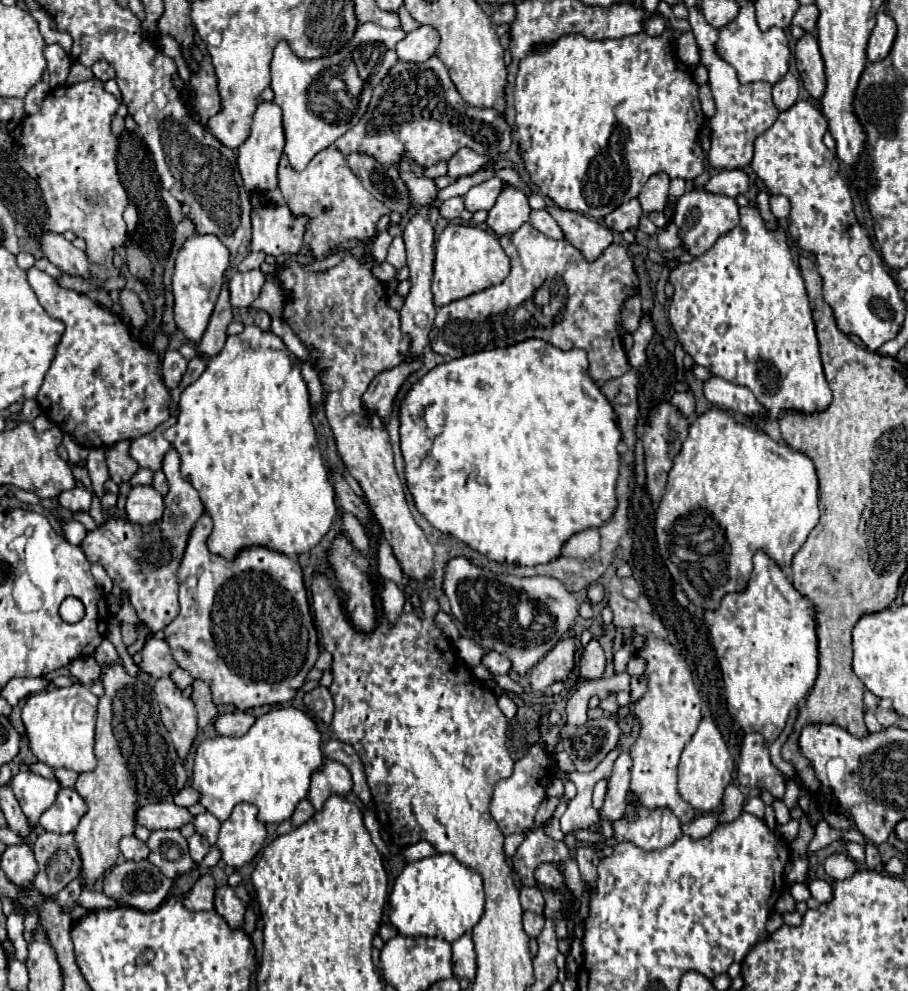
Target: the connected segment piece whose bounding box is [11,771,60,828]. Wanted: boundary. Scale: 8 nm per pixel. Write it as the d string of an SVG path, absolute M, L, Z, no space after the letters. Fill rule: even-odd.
M21 771L11 779L11 786L24 816L28 816L28 824L38 826L38 818L46 812L54 800L60 784L56 778L44 780L31 771Z

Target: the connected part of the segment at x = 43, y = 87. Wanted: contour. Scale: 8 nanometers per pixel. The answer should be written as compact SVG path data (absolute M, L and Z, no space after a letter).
M38 82L24 98L24 110L26 110L26 116L32 116L40 110L40 104L44 100L44 96L50 92L50 86L46 82Z

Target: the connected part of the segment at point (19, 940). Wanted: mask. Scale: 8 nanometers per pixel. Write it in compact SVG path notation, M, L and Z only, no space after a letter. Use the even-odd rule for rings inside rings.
M10 914L7 917L6 922L7 936L9 940L12 940L14 948L18 950L18 960L26 960L28 958L28 944L22 936L22 930L24 930L24 918L22 916L16 916L16 914Z

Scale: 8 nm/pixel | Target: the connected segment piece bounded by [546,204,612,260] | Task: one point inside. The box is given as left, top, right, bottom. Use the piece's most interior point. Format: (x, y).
(590, 237)

